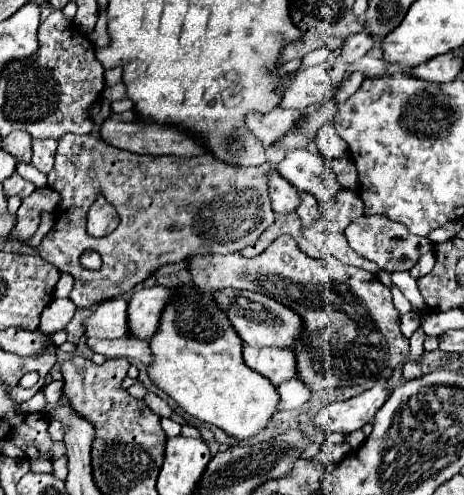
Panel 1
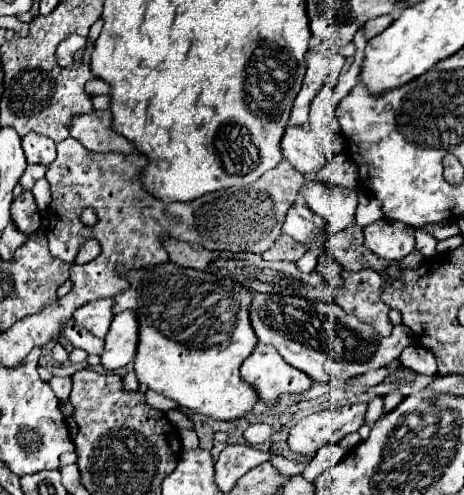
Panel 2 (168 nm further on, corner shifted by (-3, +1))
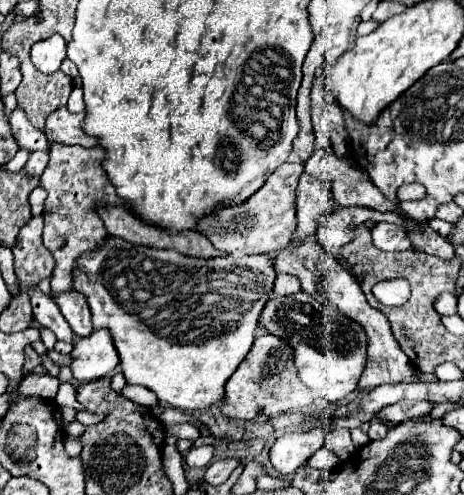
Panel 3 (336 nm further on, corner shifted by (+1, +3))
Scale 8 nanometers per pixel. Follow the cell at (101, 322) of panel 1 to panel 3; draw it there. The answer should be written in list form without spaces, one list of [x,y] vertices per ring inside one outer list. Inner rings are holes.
[[[64,292],[56,296],[56,304],[60,306],[62,316],[66,318],[66,322],[70,324],[70,328],[78,334],[78,336],[90,336],[92,334],[92,314],[90,314],[90,306],[84,294],[80,292]]]

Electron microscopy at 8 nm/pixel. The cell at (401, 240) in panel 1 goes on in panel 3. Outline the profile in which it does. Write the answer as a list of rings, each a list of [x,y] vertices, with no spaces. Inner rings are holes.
[[[380,222],[372,228],[372,240],[374,240],[374,246],[384,252],[402,252],[410,248],[408,234],[400,226],[394,226],[388,222]]]

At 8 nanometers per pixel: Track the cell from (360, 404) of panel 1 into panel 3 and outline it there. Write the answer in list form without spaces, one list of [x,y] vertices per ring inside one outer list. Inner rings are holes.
[[[314,426],[302,432],[288,432],[280,436],[270,448],[270,462],[280,472],[280,476],[294,472],[306,460],[324,446],[328,426]]]

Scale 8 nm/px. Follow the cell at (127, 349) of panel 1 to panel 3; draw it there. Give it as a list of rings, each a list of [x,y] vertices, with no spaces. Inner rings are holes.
[[[38,288],[30,290],[32,296],[32,310],[34,310],[34,318],[38,324],[46,326],[48,330],[52,330],[56,334],[58,340],[62,342],[70,342],[76,344],[80,338],[74,334],[74,330],[70,330],[70,324],[64,322],[62,312],[58,310],[58,304],[54,304],[54,300],[46,294],[42,294]]]

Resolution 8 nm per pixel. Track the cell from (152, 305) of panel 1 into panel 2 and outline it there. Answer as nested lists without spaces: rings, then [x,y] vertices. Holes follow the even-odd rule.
[[[120,312],[114,316],[110,330],[104,338],[104,352],[100,354],[100,366],[106,372],[124,368],[136,356],[138,322],[132,312]]]

